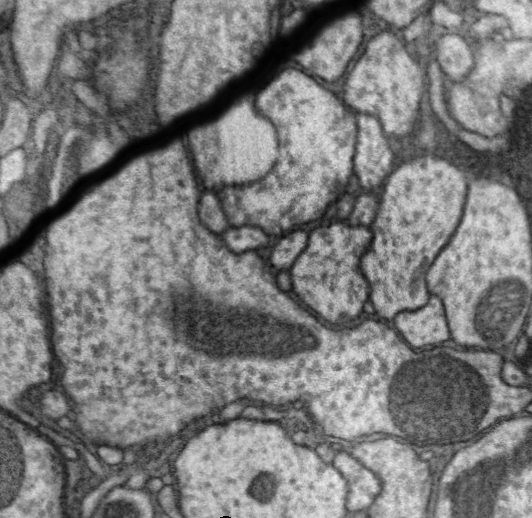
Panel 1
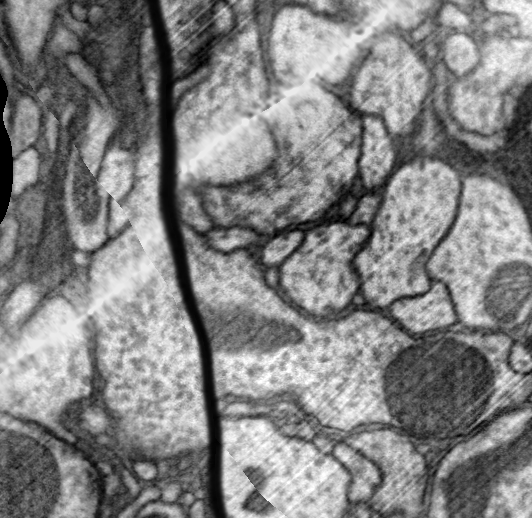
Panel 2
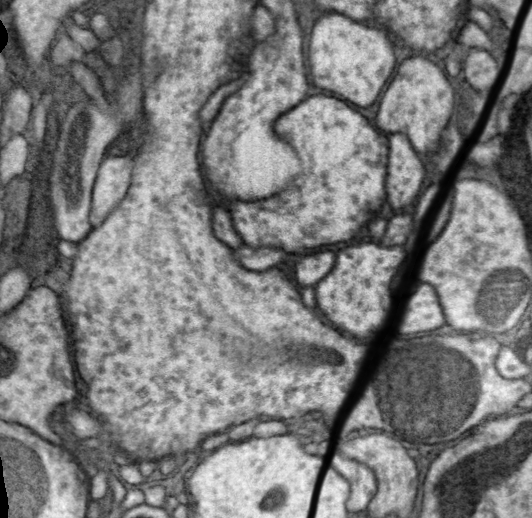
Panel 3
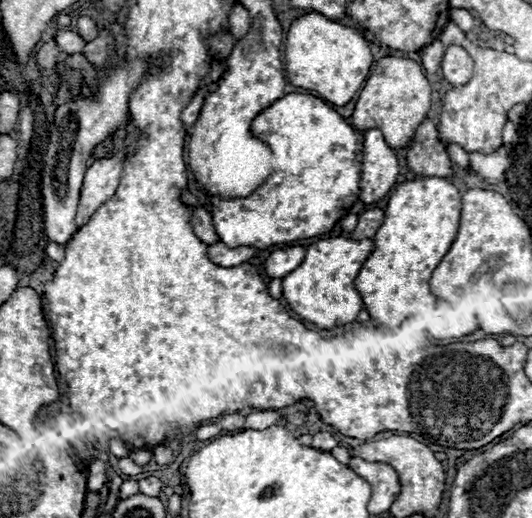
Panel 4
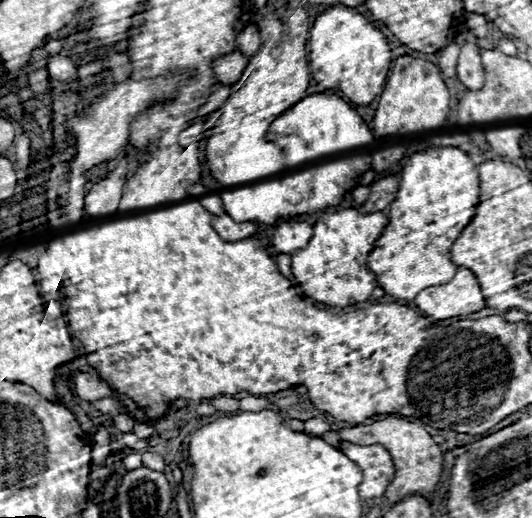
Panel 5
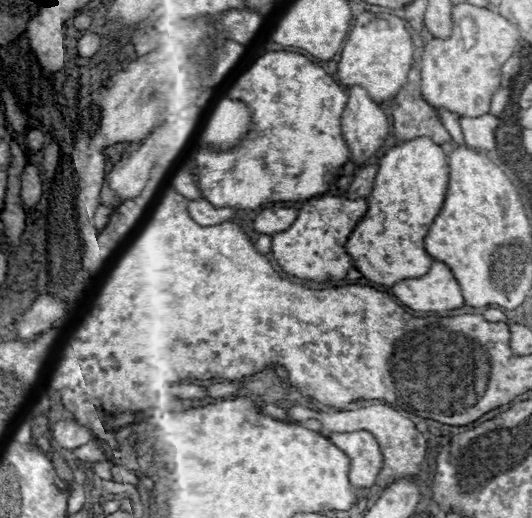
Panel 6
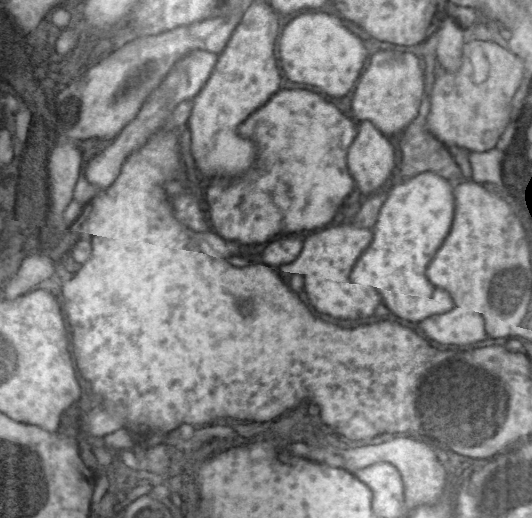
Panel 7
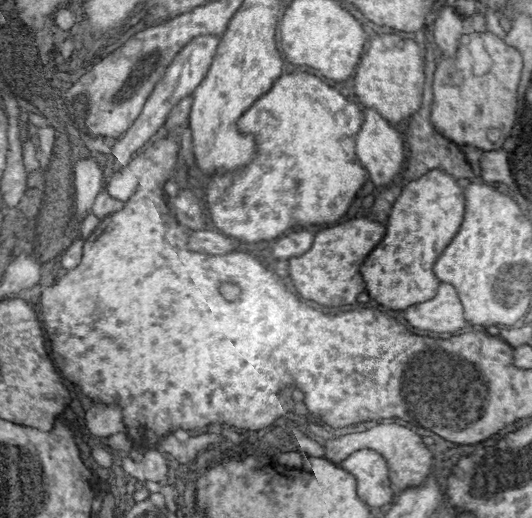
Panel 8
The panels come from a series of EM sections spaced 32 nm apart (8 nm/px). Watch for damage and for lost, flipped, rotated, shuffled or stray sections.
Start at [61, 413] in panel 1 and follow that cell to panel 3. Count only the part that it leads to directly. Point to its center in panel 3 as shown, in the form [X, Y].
[85, 427]

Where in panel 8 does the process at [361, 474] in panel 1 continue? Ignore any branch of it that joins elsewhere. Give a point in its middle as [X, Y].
[370, 469]

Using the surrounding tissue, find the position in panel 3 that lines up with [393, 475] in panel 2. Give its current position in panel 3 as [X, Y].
[387, 482]

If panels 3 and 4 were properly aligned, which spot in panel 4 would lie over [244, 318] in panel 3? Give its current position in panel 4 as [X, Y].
[213, 313]

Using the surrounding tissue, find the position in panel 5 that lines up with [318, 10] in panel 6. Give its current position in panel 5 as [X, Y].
[360, 50]

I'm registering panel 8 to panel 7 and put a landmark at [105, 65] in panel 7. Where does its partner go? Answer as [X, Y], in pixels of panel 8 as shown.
[109, 62]

